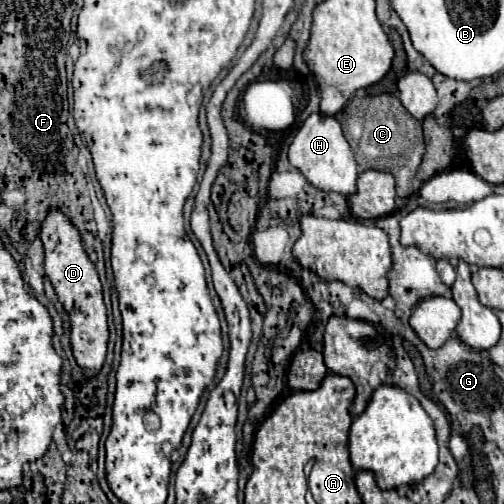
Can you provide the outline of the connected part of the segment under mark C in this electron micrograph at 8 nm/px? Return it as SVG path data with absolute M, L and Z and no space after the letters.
M387 93L354 96L348 101L340 120L360 172L370 168L390 172L396 178L396 194L400 198L408 198L414 192L412 180L424 154L424 138L420 122L414 116L408 116L408 110L400 104L396 96Z

